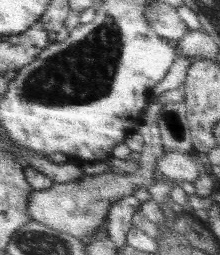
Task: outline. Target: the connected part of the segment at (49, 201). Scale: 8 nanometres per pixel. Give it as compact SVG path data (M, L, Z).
M150 103L144 123L138 129L145 140L145 145L138 152L139 169L122 175L102 173L100 175L85 175L80 179L66 183L53 183L47 190L33 191L28 200L28 214L33 221L60 230L74 237L91 236L106 219L109 209L114 202L124 196L133 195L137 188L148 188L156 183L153 177L156 171L156 160L165 154L162 149L160 130L155 121L156 111L160 105Z

